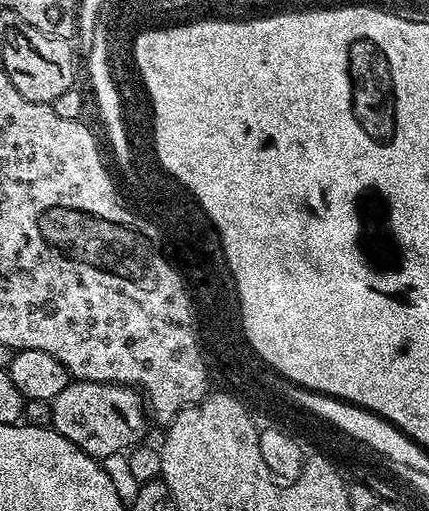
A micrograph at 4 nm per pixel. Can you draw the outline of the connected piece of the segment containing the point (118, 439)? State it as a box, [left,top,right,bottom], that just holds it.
[50,379,149,462]

